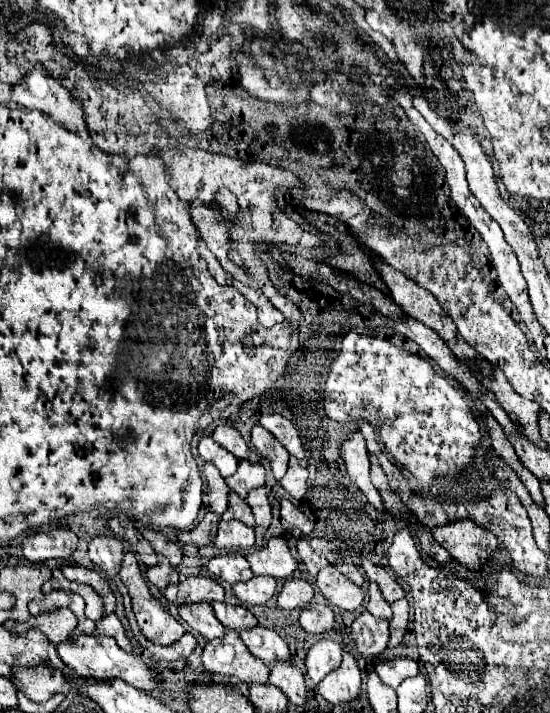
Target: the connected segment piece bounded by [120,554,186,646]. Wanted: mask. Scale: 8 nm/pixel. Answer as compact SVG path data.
M134 554L124 556L120 578L128 588L128 594L132 598L132 608L136 612L136 620L146 638L164 646L176 642L186 632L182 624L168 612L168 608L150 594L150 588L140 572Z

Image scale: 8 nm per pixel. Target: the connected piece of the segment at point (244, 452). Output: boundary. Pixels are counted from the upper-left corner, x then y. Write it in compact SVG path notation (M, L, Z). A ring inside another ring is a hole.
M220 424L220 426L214 428L212 438L214 438L220 446L224 446L226 450L230 450L238 460L248 460L248 458L250 458L250 448L246 446L246 442L244 442L244 438L240 436L238 430Z

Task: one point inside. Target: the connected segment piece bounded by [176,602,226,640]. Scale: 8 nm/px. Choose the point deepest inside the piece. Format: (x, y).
(198, 615)

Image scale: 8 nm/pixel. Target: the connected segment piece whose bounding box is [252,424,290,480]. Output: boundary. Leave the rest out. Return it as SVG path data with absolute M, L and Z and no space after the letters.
M260 424L252 428L252 444L260 452L260 456L264 456L270 462L274 478L280 480L288 466L288 450L266 428L260 428Z

